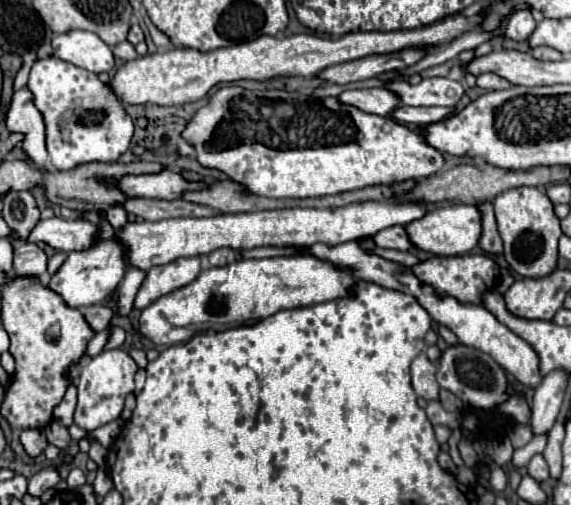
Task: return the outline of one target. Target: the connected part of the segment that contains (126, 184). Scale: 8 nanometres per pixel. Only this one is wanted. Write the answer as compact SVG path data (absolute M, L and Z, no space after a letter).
M163 170L159 174L145 174L145 176L125 176L119 182L121 190L127 196L137 198L159 198L159 200L175 200L185 190L197 190L205 184L201 182L187 182L175 170Z

